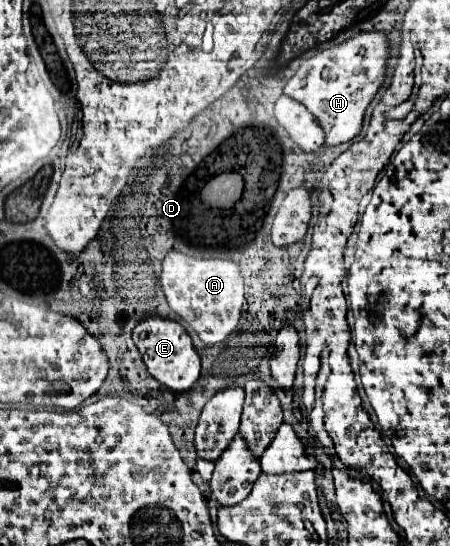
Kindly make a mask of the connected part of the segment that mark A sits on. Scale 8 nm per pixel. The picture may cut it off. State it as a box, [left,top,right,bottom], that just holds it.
[161,252,243,344]

